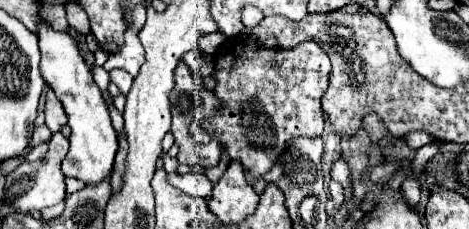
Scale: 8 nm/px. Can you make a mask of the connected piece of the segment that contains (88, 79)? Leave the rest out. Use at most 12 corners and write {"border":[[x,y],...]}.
{"border":[[39,18],[39,72],[73,130],[65,176],[97,184],[119,148],[67,32]]}

